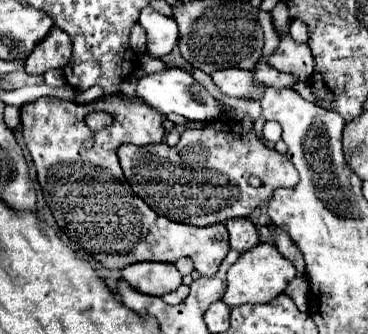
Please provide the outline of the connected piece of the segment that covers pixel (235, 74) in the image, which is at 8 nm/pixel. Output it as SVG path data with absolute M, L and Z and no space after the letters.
M236 67L214 71L212 81L220 89L220 93L228 97L246 97L246 99L260 99L264 87L256 87L256 95L252 95L252 71L240 71Z

